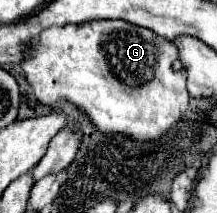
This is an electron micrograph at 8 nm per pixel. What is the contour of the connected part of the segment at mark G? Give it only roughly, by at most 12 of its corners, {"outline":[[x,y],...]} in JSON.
{"outline":[[118,19],[46,29],[42,105],[156,143],[184,119],[178,47]]}

